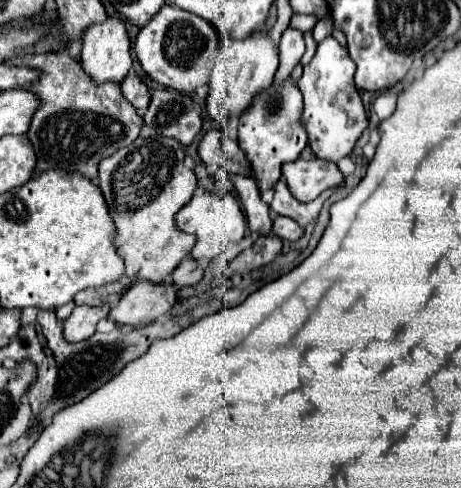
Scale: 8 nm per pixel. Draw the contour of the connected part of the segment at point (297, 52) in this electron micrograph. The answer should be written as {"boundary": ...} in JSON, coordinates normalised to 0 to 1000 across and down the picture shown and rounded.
{"boundary":[[[627,55],[627,59],[614,68],[610,92],[605,92],[610,129],[605,129],[605,141],[601,141],[601,150],[597,150],[597,166],[592,166],[601,178],[631,158],[631,145],[636,145],[636,137],[653,125],[657,109],[662,109],[657,68]]]}

